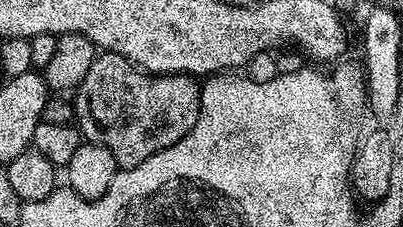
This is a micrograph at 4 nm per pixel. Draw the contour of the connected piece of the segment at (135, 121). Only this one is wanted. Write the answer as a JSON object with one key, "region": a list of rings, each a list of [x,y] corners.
{"region":[[[112,51],[96,54],[93,65],[89,65],[89,73],[85,73],[85,81],[74,92],[75,117],[82,138],[89,143],[105,145],[109,153],[117,161],[120,169],[141,165],[149,157],[161,153],[161,149],[169,149],[181,141],[197,125],[197,117],[201,109],[200,80],[193,75],[153,75],[142,70]]]}

